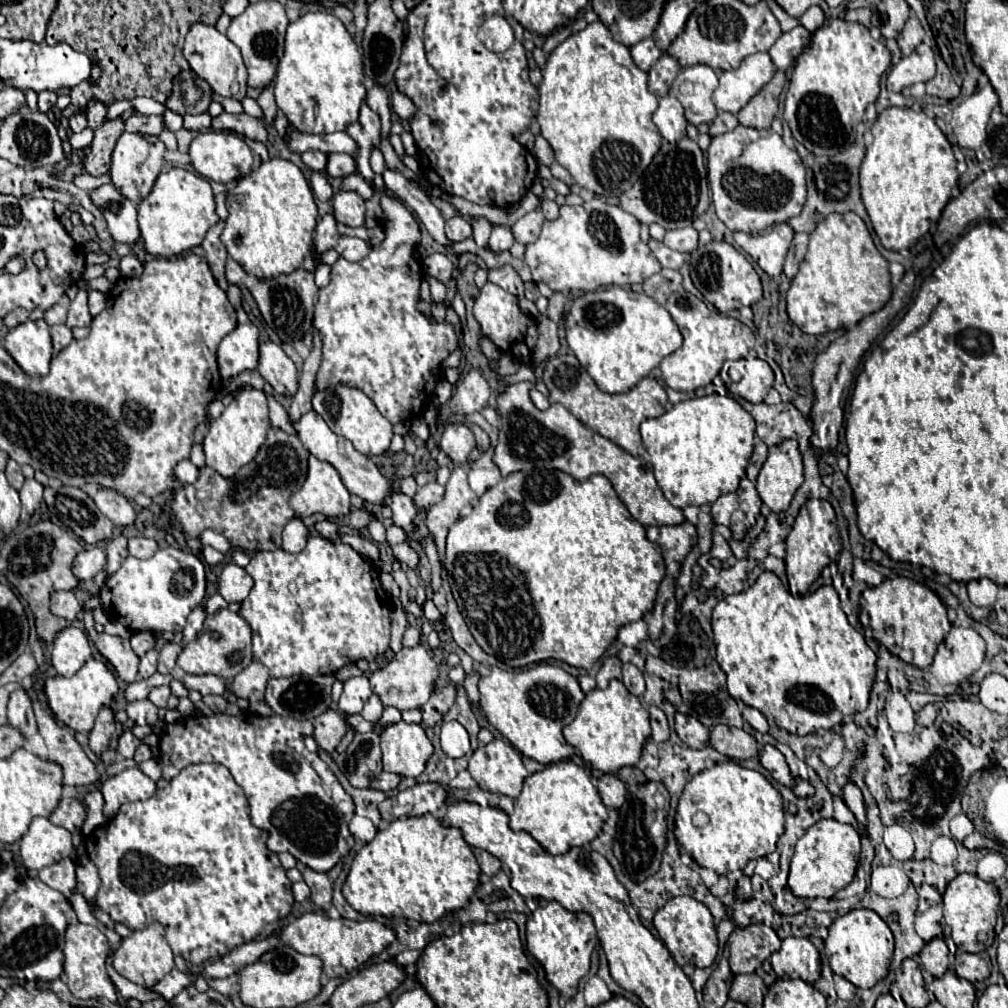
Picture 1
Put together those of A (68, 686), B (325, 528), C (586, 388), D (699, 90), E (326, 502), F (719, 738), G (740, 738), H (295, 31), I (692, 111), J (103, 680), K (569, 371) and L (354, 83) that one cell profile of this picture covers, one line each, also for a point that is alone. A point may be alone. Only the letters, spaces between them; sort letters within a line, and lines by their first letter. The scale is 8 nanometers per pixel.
A J
B
C K
D I
E
F G
H L

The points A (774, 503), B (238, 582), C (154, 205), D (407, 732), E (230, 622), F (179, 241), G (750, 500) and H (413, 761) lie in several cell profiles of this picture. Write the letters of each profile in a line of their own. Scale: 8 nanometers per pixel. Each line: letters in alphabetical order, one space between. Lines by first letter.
A
B
C F
D H
E
G

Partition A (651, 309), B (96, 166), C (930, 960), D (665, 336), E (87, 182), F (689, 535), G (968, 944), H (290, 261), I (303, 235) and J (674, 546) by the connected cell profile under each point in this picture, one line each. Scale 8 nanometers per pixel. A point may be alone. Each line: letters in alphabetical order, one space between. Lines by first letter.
A D
B
C
E
F J
G
H I

